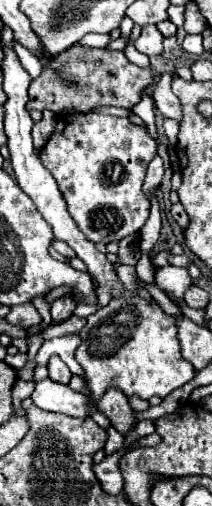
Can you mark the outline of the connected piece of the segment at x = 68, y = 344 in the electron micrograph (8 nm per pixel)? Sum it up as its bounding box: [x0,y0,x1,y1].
[34,335,82,377]

